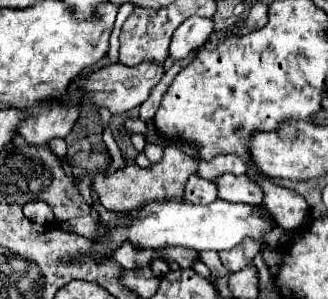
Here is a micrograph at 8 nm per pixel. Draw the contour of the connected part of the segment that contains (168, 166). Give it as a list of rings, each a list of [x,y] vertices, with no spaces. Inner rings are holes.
[[[165,148],[161,162],[141,168],[137,164],[127,164],[113,174],[95,174],[91,188],[97,192],[97,200],[111,212],[135,212],[149,202],[161,202],[175,196],[183,196],[183,186],[191,174],[195,174],[197,160],[183,154],[179,148]]]

